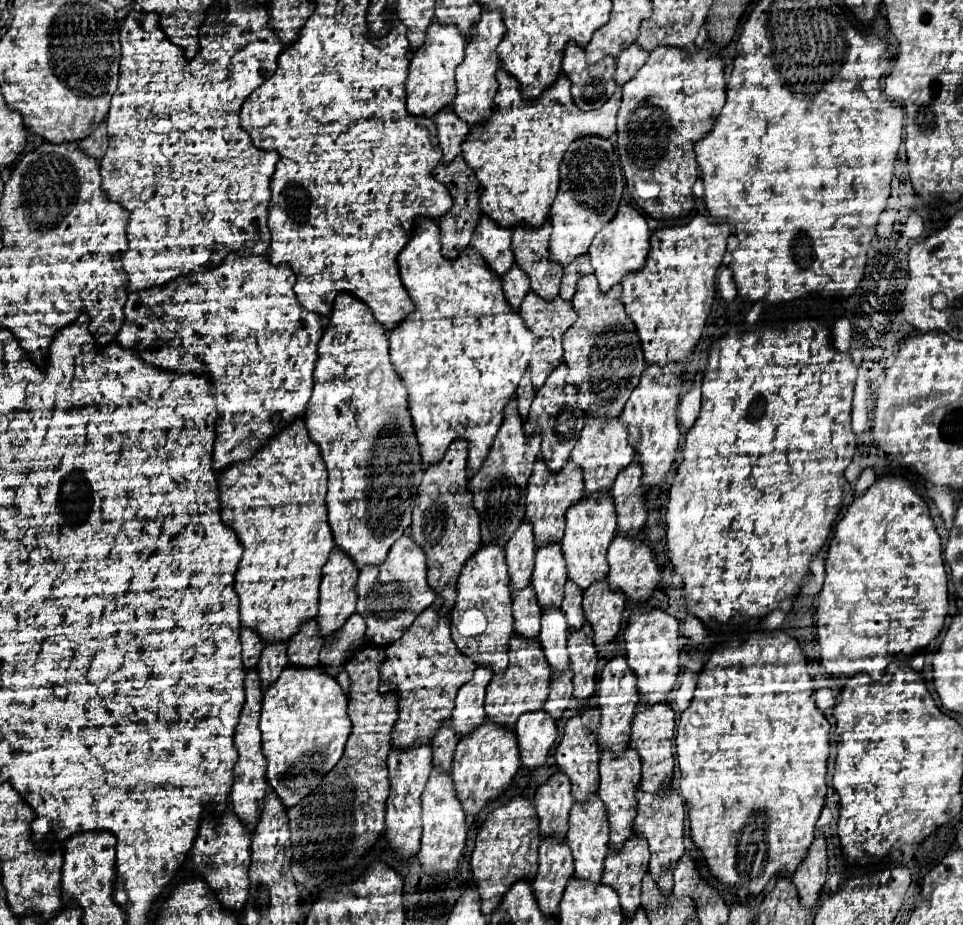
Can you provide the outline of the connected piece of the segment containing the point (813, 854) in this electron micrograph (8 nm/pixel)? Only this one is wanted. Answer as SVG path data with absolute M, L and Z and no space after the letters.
M818 834L810 844L804 860L798 864L792 880L796 882L798 894L806 908L816 906L818 896L826 884L828 860L826 860L826 836Z

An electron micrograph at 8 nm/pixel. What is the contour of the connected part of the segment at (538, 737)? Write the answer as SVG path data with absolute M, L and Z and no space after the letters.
M534 710L518 718L516 736L518 736L522 766L534 770L546 764L548 750L556 742L558 732L550 714L546 714L544 710Z

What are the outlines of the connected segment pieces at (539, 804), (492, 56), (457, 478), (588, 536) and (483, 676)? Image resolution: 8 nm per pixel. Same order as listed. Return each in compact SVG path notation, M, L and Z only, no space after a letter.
M558 770L548 778L546 784L536 790L534 796L542 836L556 834L560 838L568 832L568 816L572 804L574 798L570 792L570 778L562 770Z
M482 10L482 18L474 22L470 28L470 40L466 46L466 56L462 64L456 68L456 98L454 98L454 112L458 118L466 120L470 126L474 122L482 122L490 116L492 98L496 94L498 82L496 82L496 70L498 70L498 54L496 46L502 40L502 34L506 32L502 12L500 10Z
M454 440L448 446L444 458L424 470L410 526L414 542L426 552L428 558L428 584L436 594L444 598L444 604L448 608L454 606L456 580L466 558L470 558L470 554L474 554L474 550L478 550L480 546L480 516L472 504L472 494L468 490L466 462L468 442Z
M596 492L580 498L566 510L566 530L562 536L562 552L568 566L568 576L584 590L592 582L606 578L608 562L606 550L616 532L616 508L610 492Z
M476 666L472 680L468 680L456 696L456 706L452 714L452 726L458 736L470 732L474 726L478 726L486 712L484 712L484 692L492 678L492 668L488 666Z

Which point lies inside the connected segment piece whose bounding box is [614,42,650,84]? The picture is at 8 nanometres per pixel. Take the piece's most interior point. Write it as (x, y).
(630, 59)

